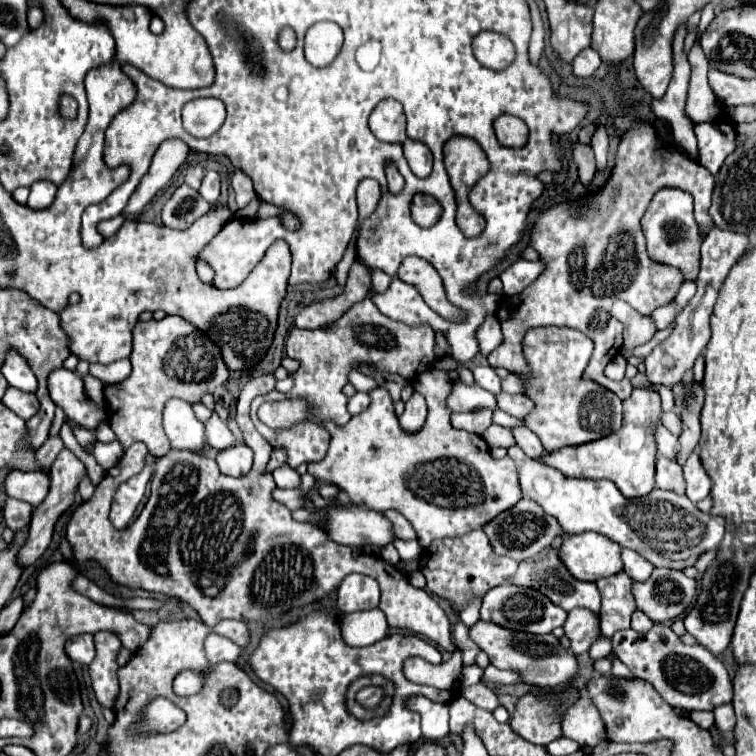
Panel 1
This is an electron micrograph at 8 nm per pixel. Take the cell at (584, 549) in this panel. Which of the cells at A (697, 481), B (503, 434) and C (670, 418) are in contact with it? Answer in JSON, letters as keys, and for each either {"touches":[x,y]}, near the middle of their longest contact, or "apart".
{"A":"apart","B":"apart","C":"apart"}

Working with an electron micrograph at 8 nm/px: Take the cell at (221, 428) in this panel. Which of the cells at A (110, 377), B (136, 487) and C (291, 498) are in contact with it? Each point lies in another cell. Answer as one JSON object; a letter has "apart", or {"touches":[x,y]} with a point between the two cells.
{"A":"apart","B":"apart","C":"apart"}

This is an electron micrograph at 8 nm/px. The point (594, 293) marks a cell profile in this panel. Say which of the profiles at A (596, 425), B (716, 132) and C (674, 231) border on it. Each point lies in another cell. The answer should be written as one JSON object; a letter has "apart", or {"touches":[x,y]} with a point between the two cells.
{"A":{"touches":[584,368]},"B":{"touches":[706,168]},"C":{"touches":[644,234]}}

